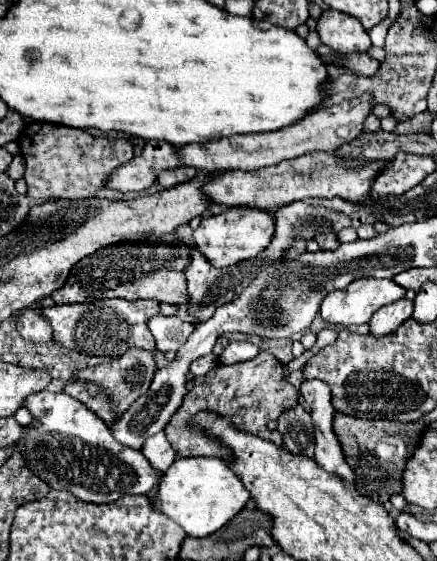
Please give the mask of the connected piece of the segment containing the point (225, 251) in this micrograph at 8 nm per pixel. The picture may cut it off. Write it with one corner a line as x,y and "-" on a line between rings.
234,206
222,214
202,218
200,226
194,230
196,248
210,260
214,268
224,268
238,264
242,260
256,258
272,240
274,234
274,216
260,208

